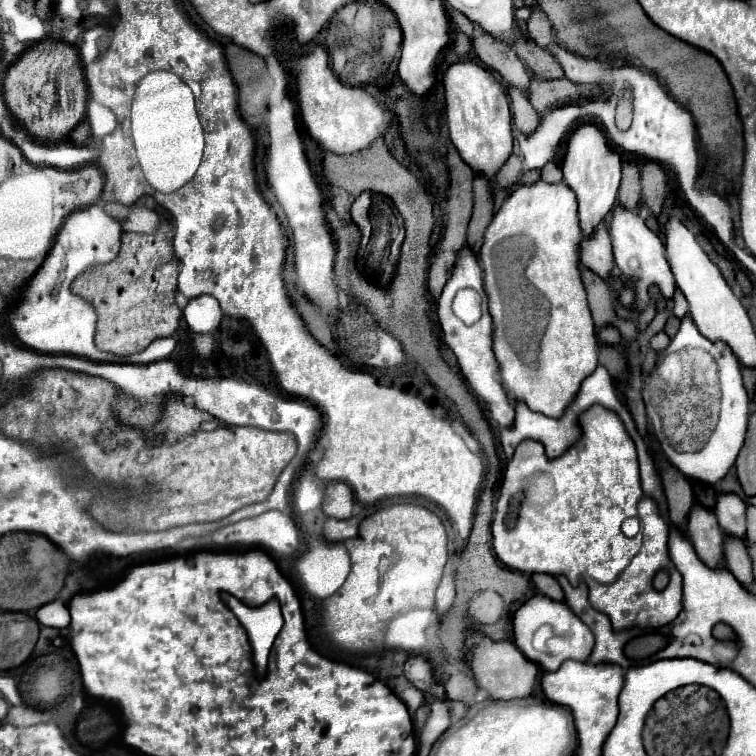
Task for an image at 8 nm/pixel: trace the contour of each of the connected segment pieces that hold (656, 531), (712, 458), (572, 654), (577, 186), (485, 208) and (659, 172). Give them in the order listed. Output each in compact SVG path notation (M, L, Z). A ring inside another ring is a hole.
M644 496L638 502L638 516L642 522L642 532L644 532L644 542L640 552L632 558L632 562L626 566L626 570L620 574L620 578L612 584L600 584L594 578L586 578L586 584L590 588L590 604L600 610L602 614L608 614L612 628L616 632L620 630L630 630L632 626L636 628L662 628L670 624L682 610L682 576L668 558L668 536L670 536L670 526L666 518L660 514L660 508L654 498ZM668 570L670 572L670 582L668 586L658 592L652 582L656 572Z
M686 316L670 346L660 352L652 378L656 378L656 384L654 390L644 390L644 402L660 450L684 476L710 486L718 484L736 464L750 418L750 398L742 384L738 358L722 342L704 338L692 318Z
M542 594L532 596L530 600L526 600L514 614L514 644L524 652L524 656L536 664L540 664L542 670L552 672L558 670L560 664L564 660L578 660L578 662L586 662L588 656L592 654L592 642L594 642L594 634L590 632L588 626L584 626L584 622L580 622L580 618L576 618L576 614L572 614L572 610L562 604L562 602L552 602L550 598L544 598ZM540 626L552 626L554 636L550 638L550 654L544 652L536 652L532 648L532 636Z
M594 124L580 126L568 140L566 156L562 164L564 182L574 190L578 198L578 212L580 212L580 228L584 236L592 236L600 224L608 224L608 216L616 208L616 196L620 186L620 158L608 146L604 132Z
M476 176L474 178L474 212L472 212L472 220L468 226L468 248L476 256L480 254L484 232L488 224L492 222L492 214L494 214L492 204L494 204L494 198L490 194L488 180L482 176Z
M646 162L642 166L642 196L650 214L658 218L666 200L666 174L656 162Z

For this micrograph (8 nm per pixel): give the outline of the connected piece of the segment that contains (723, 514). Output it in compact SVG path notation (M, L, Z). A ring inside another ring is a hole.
M720 494L714 514L720 522L720 528L738 540L744 540L746 534L746 504L736 494Z

